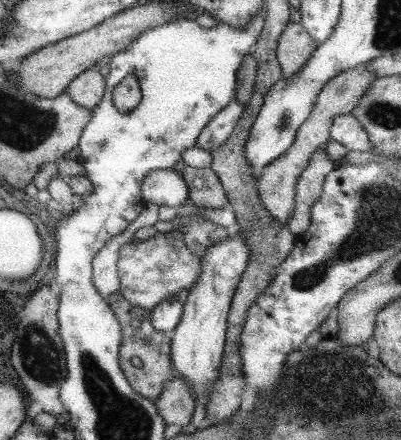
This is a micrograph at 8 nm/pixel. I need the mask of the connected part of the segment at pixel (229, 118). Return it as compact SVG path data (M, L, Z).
M235 96L231 102L202 128L195 146L201 151L210 152L218 149L230 136L243 112L243 106L238 105Z

